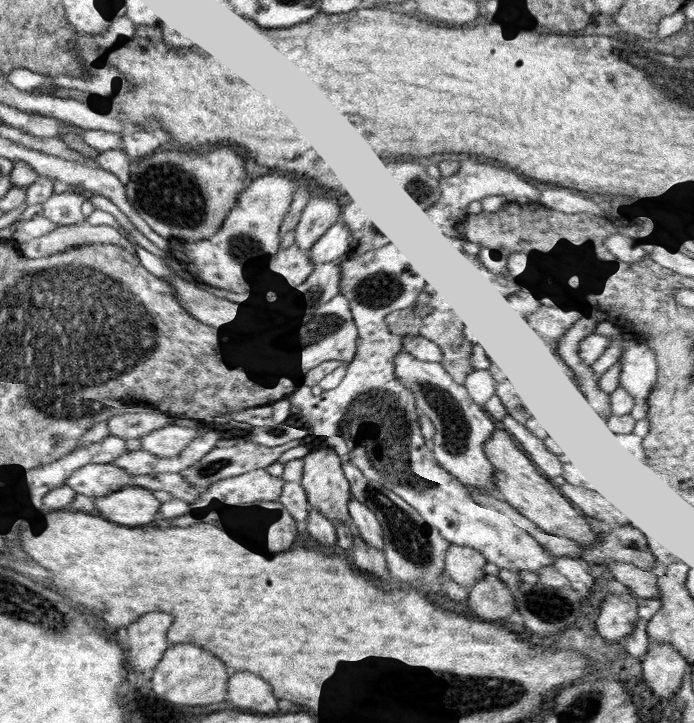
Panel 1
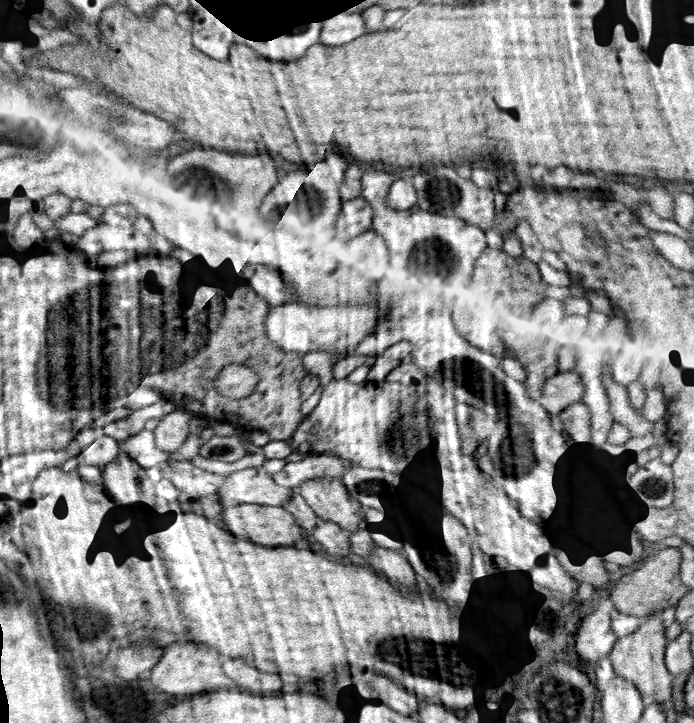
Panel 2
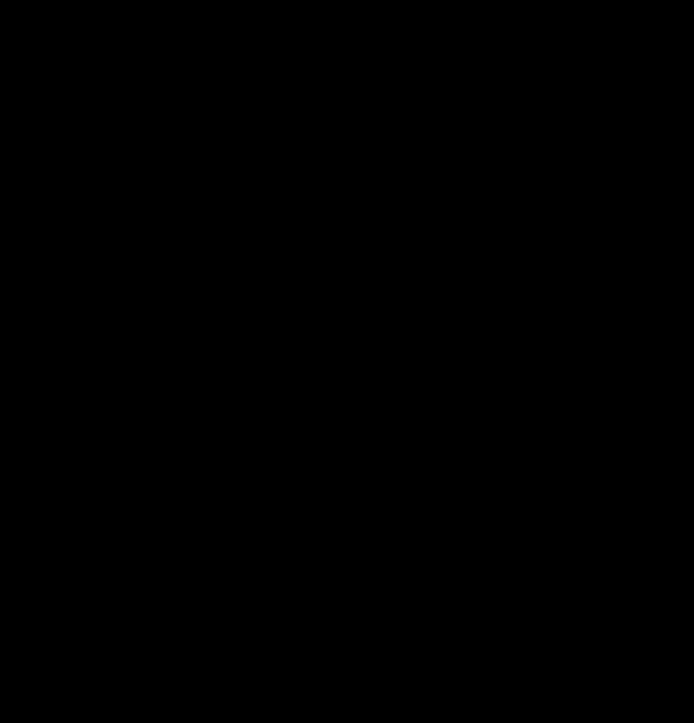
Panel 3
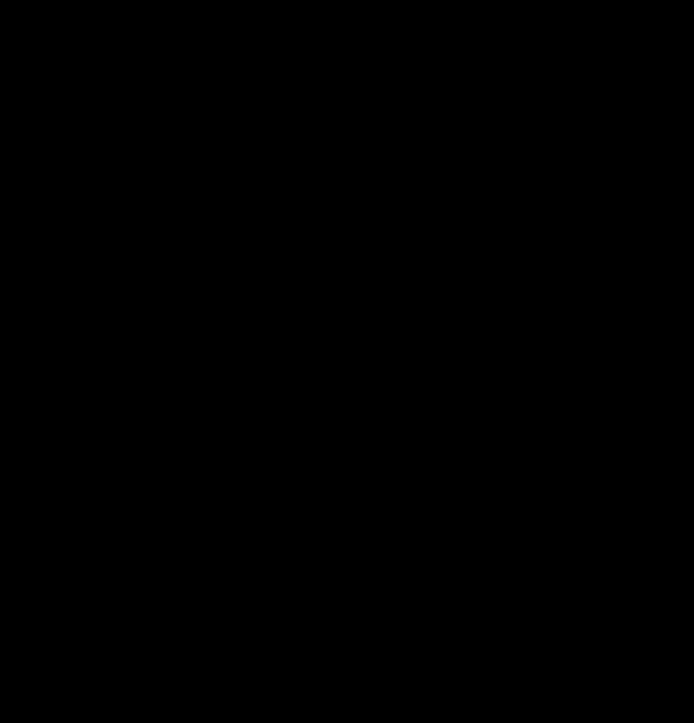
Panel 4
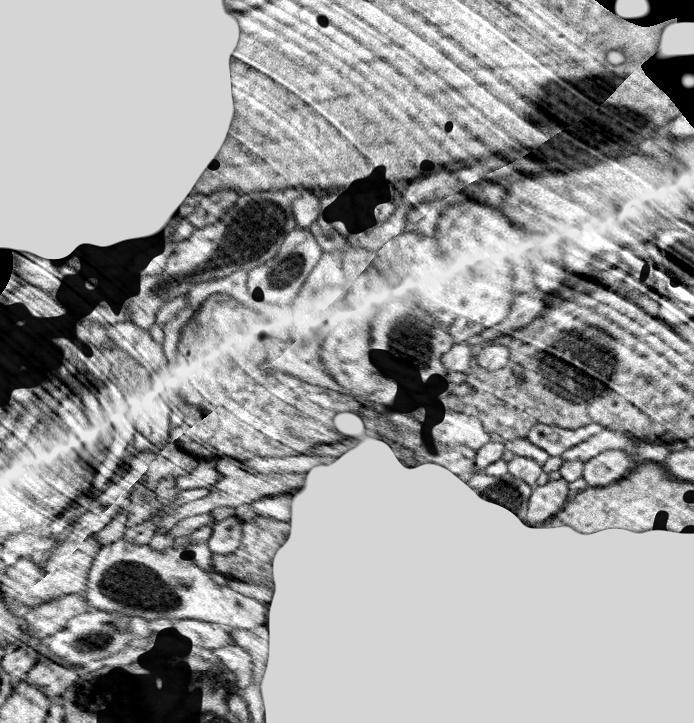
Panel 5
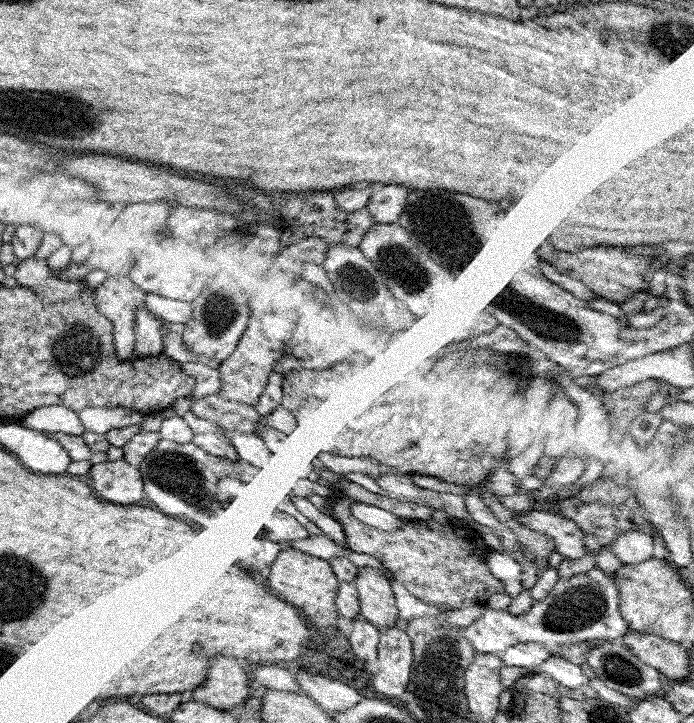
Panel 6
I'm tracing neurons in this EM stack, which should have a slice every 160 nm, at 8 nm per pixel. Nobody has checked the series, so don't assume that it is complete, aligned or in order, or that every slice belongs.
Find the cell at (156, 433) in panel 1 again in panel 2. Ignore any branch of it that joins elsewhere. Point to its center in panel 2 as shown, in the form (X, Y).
(174, 430)

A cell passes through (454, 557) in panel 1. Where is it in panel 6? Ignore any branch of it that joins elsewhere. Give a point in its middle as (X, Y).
(483, 683)

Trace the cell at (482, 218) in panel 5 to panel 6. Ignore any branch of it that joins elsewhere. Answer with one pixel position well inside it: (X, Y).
(136, 225)

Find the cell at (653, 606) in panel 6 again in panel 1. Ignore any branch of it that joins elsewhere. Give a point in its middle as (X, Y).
(523, 485)

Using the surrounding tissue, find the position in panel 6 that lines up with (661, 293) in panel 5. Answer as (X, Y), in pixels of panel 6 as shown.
(8, 270)

